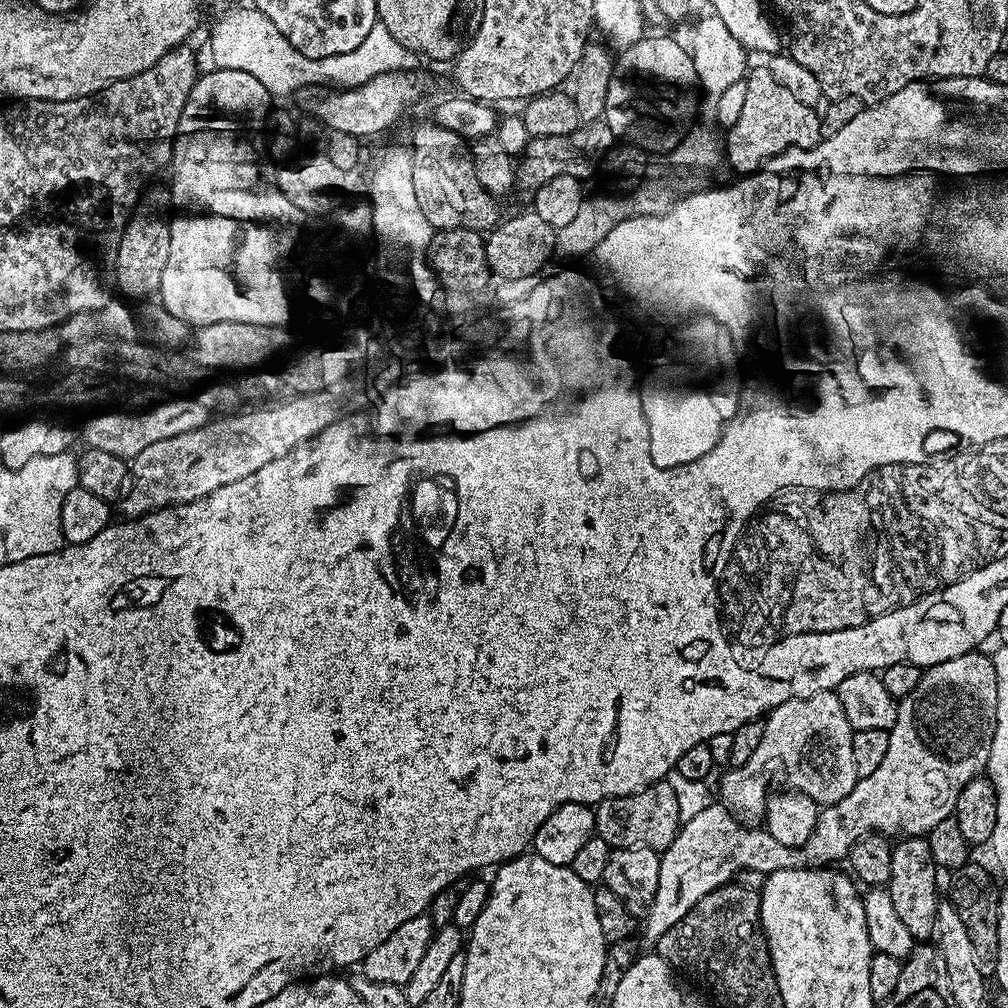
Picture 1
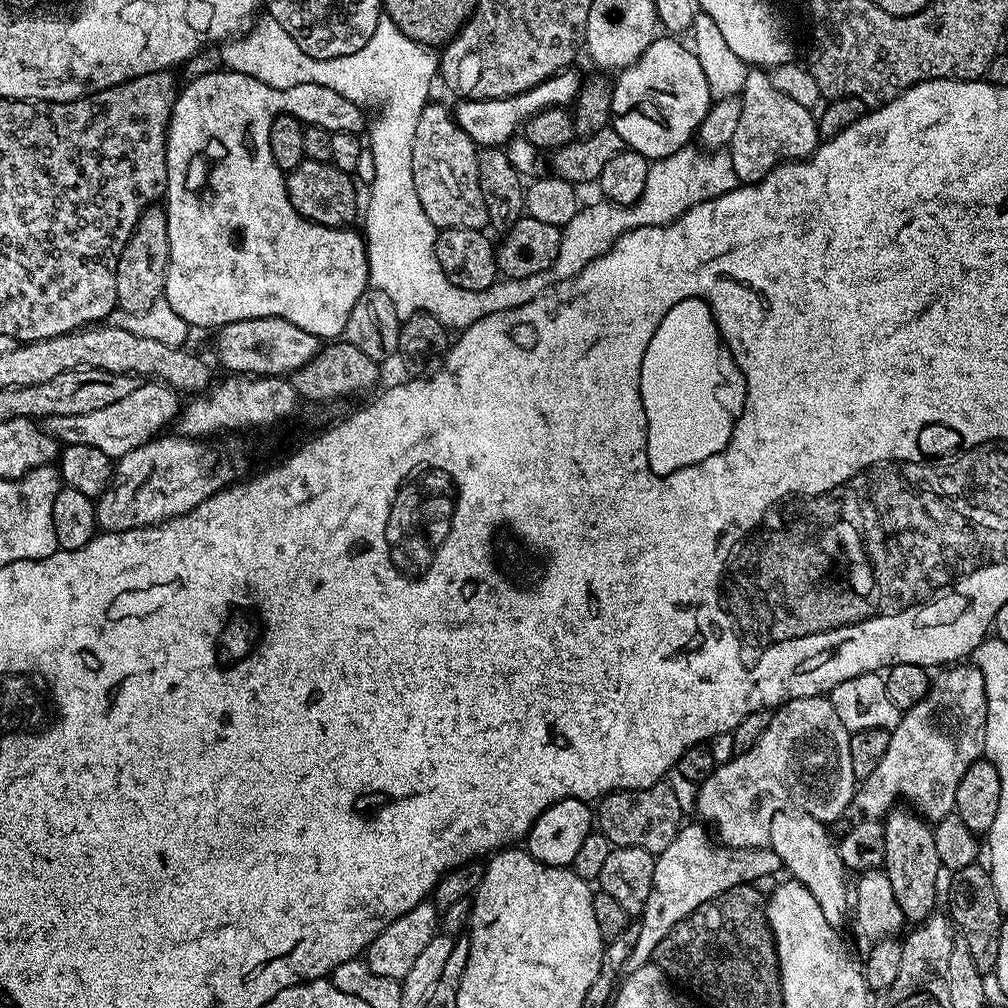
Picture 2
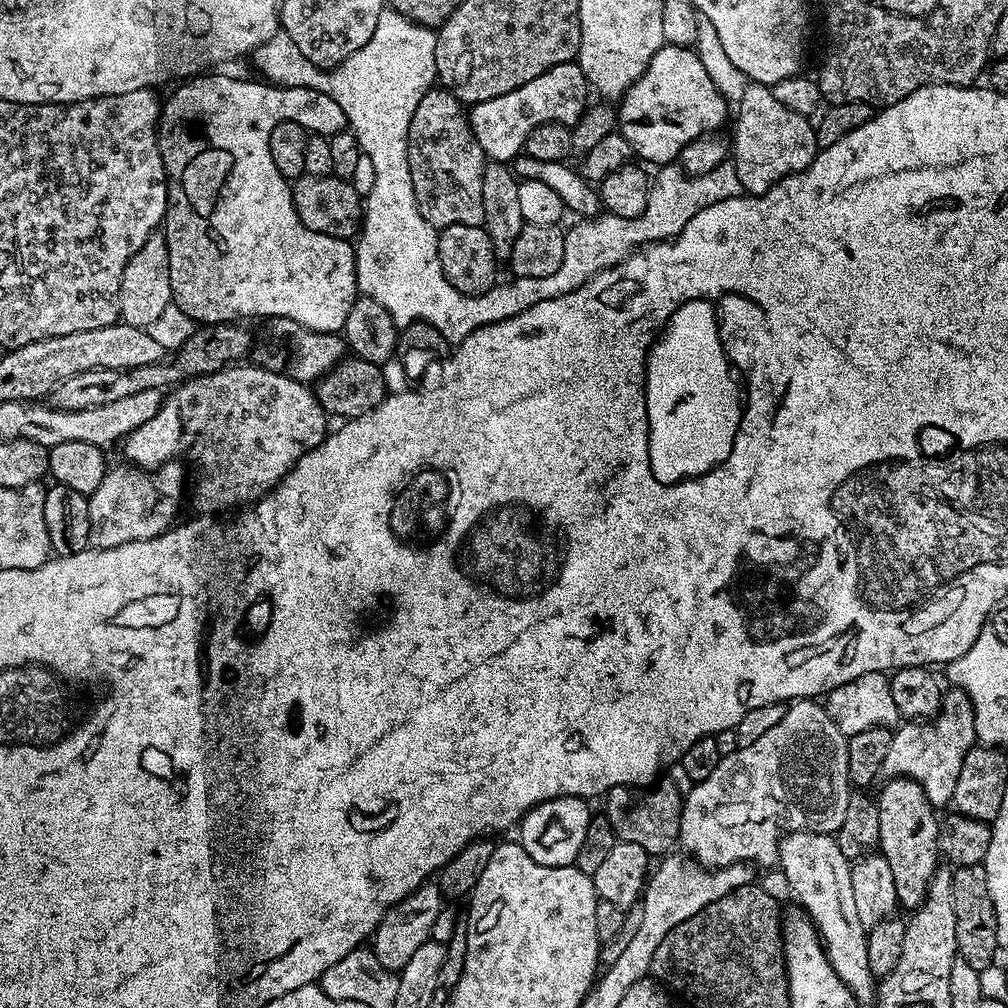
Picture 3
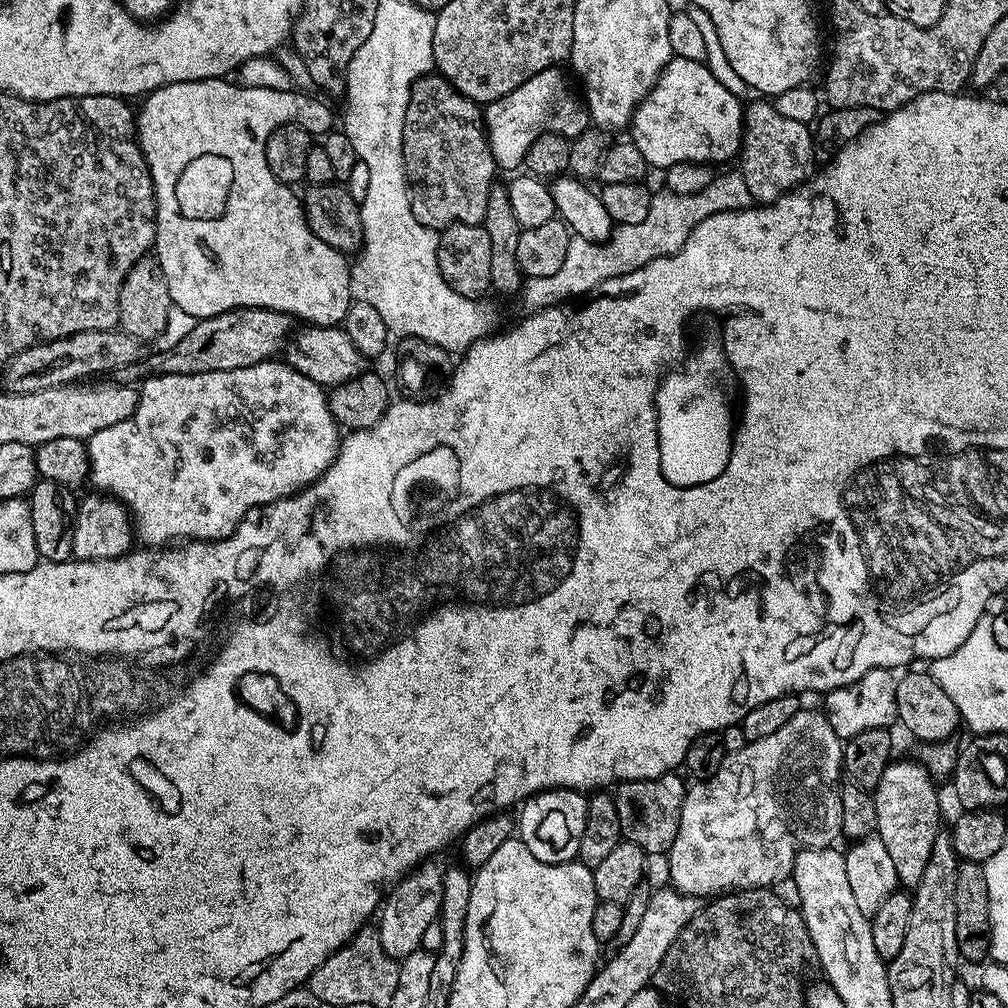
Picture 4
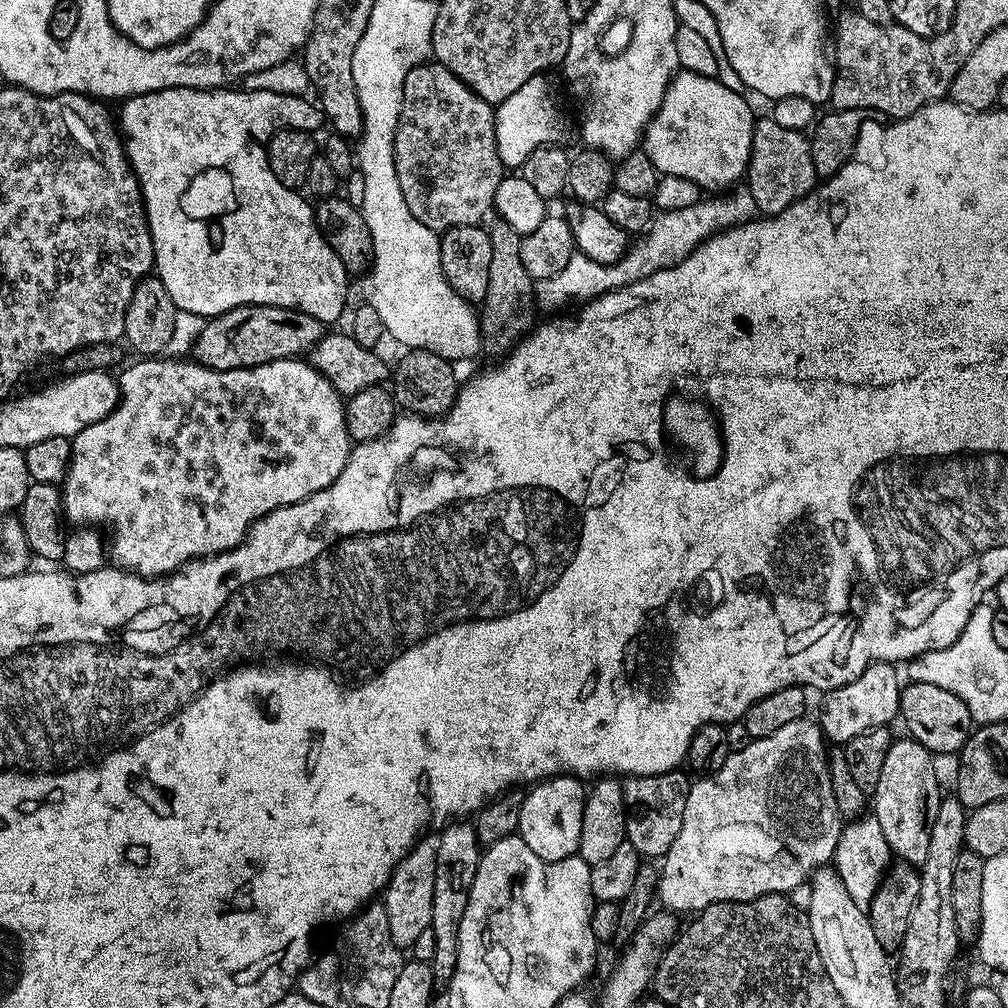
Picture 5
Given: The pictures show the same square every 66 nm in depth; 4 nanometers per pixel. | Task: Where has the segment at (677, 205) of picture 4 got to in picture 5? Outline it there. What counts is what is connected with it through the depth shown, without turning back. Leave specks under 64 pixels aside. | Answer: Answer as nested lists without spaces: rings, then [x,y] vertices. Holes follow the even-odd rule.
[[[737,186],[723,194],[702,198],[694,206],[685,206],[683,210],[660,212],[648,225],[646,234],[631,245],[619,261],[614,264],[599,264],[594,259],[577,250],[566,262],[566,267],[554,278],[542,278],[534,284],[534,304],[537,309],[545,308],[552,314],[555,308],[564,308],[568,304],[568,296],[572,300],[587,302],[597,296],[613,292],[627,284],[646,279],[663,268],[672,268],[680,264],[708,237],[715,232],[722,232],[734,224],[744,224],[757,215],[754,194],[750,194],[747,186]]]

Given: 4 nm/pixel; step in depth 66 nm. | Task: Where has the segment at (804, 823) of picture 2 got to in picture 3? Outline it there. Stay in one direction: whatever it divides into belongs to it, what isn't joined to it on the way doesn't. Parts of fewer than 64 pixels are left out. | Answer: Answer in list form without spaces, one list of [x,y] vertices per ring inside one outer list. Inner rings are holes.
[[[792,830],[785,836],[788,837],[781,839],[778,844],[778,868],[780,864],[789,890],[796,895],[795,903],[807,912],[815,924],[824,943],[824,953],[828,955],[830,966],[834,966],[838,978],[846,982],[861,1005],[871,1005],[878,992],[878,980],[872,975],[870,961],[866,958],[868,934],[862,922],[858,922],[854,890],[850,887],[852,864],[846,854],[838,850],[835,835]]]

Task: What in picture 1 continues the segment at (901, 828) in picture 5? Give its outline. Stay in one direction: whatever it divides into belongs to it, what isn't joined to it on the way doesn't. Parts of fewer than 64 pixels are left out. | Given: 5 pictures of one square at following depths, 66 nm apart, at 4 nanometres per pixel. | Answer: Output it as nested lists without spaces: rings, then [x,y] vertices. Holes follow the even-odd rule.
[[[905,836],[897,839],[892,846],[890,858],[890,882],[887,890],[894,901],[898,918],[910,930],[913,941],[928,942],[936,935],[936,911],[940,905],[941,893],[936,893],[938,869],[930,854],[930,846],[923,836]]]

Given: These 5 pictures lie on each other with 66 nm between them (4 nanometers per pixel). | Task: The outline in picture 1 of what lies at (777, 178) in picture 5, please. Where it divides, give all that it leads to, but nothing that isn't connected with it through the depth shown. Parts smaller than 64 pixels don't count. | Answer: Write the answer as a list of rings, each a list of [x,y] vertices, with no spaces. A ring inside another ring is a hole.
[[[767,66],[755,68],[746,76],[742,115],[732,128],[727,129],[723,141],[727,167],[732,167],[737,177],[757,172],[771,156],[777,156],[788,148],[812,148],[822,139],[821,113],[816,108],[806,106],[806,102],[798,102],[798,98],[794,98],[794,94],[790,94],[774,78],[774,74],[770,74]]]

